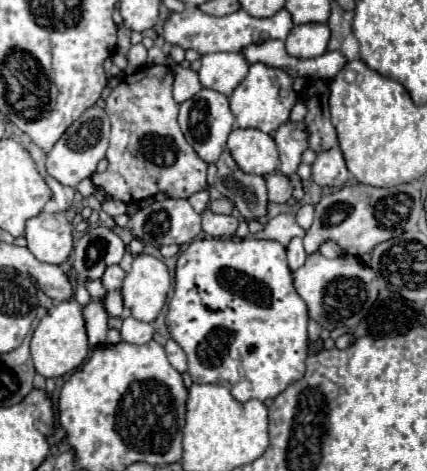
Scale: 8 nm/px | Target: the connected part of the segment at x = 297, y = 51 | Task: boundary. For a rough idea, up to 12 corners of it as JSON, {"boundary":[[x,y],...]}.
{"boundary":[[327,23],[293,27],[289,55],[311,59],[327,51]]}

